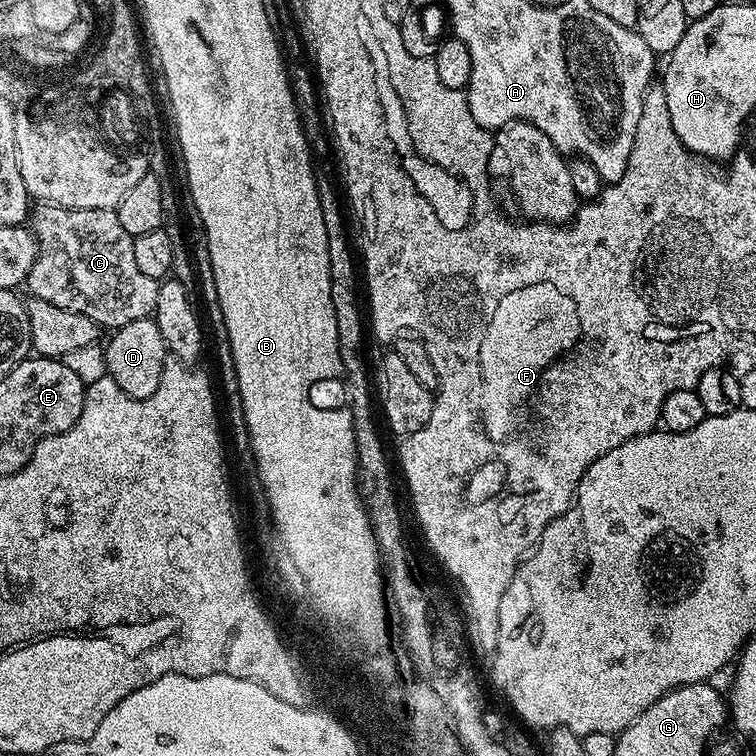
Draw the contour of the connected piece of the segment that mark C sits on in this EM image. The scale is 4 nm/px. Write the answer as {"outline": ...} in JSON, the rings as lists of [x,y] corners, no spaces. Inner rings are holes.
{"outline":[[[41,203],[40,208],[31,213],[30,231],[36,237],[36,261],[30,270],[26,281],[26,288],[32,291],[31,295],[42,302],[50,302],[54,306],[62,306],[62,310],[74,310],[78,314],[86,314],[103,318],[103,316],[124,316],[120,318],[148,318],[155,313],[156,303],[158,302],[158,290],[160,284],[154,278],[146,278],[146,274],[142,274],[138,261],[134,258],[134,242],[132,236],[126,234],[122,222],[118,222],[118,214],[113,209],[106,210],[78,210],[77,208],[67,208],[66,206],[58,206],[57,204]]]}

